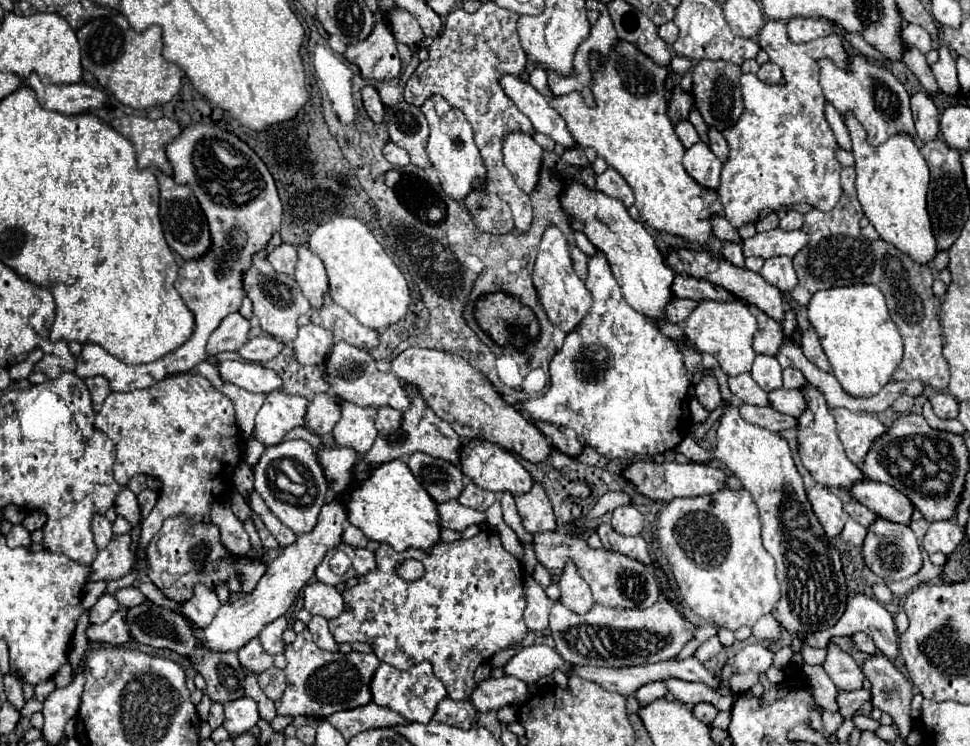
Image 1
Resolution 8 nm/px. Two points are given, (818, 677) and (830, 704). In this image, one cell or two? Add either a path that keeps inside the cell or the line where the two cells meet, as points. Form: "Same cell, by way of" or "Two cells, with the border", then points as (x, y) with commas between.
Same cell, by way of (826, 691)

